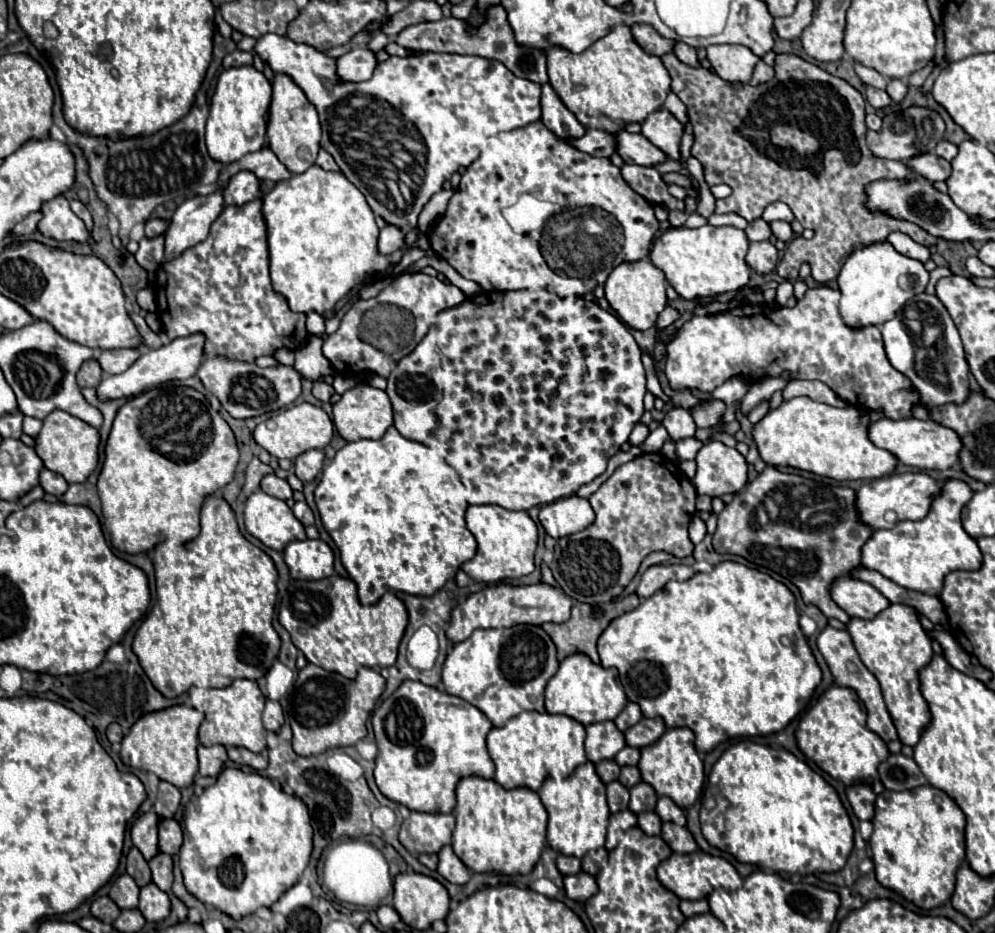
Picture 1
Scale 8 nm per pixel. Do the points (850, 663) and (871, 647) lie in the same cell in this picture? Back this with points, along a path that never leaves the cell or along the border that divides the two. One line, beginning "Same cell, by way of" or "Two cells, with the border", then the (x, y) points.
Two cells, with the border (847, 630), (852, 636), (854, 647), (862, 663), (864, 663), (868, 671), (876, 677), (880, 684), (888, 713), (890, 713), (896, 729)

